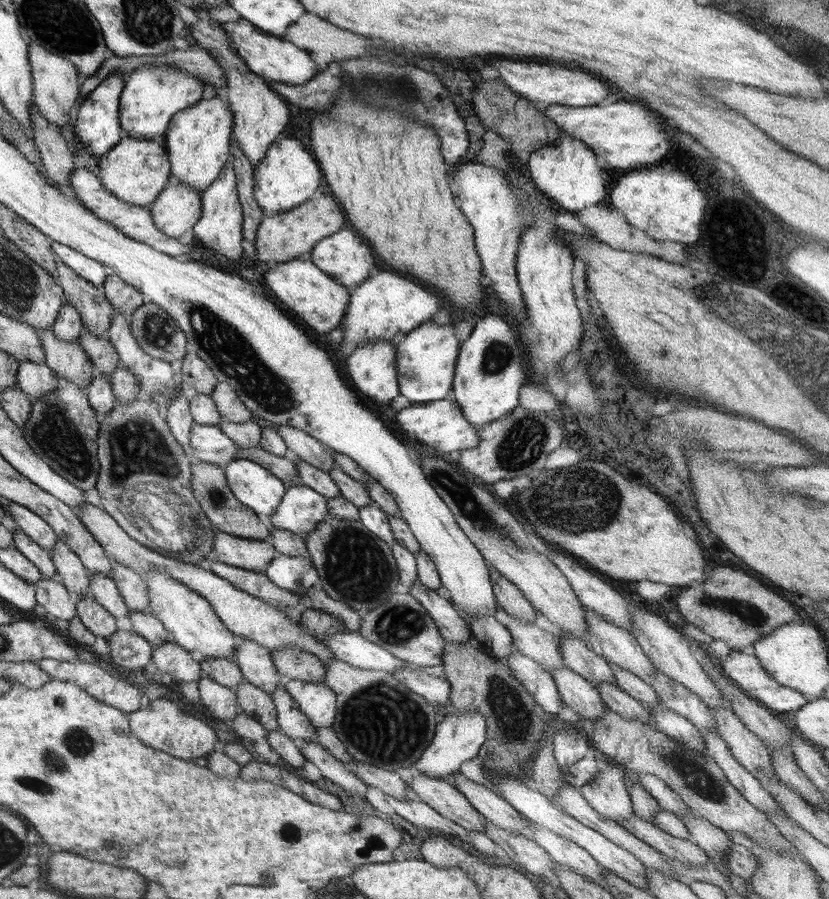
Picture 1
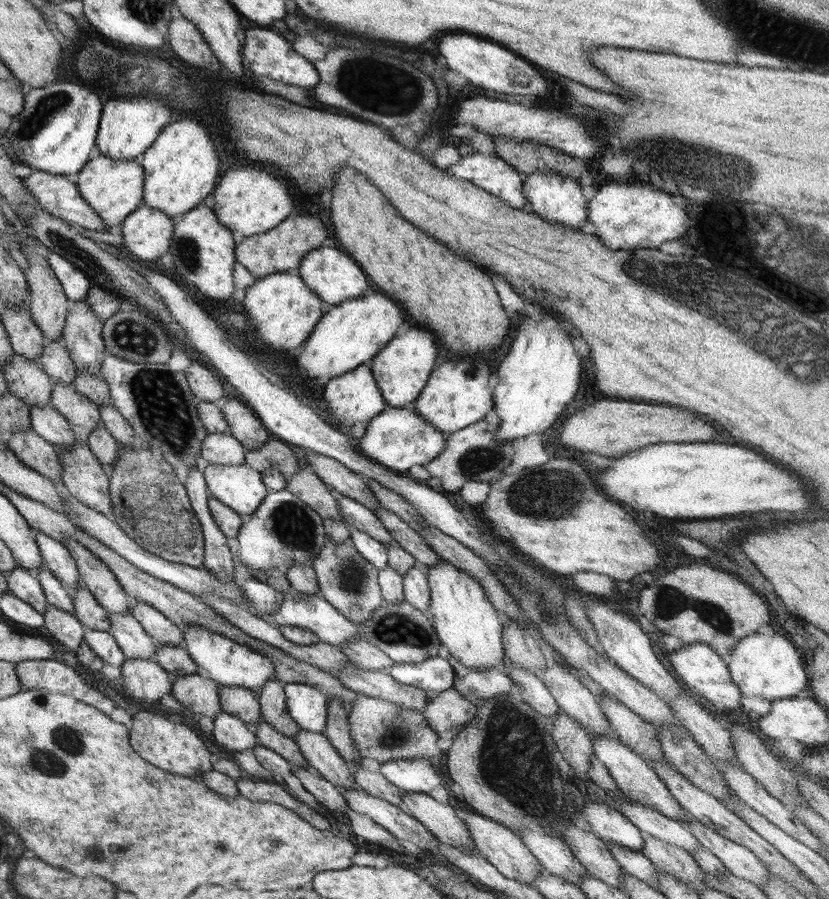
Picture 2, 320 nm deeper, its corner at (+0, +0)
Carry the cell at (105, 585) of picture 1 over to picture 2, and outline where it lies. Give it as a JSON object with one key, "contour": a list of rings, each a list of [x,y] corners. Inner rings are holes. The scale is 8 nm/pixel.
{"contour":[[[109,613],[109,633],[119,644],[125,657],[152,658],[161,644],[150,636],[130,614]]]}

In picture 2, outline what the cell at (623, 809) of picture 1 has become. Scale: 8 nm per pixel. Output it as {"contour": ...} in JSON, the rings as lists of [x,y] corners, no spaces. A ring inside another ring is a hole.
{"contour":[[[589,803],[581,812],[592,828],[592,834],[605,843],[615,842],[629,850],[641,851],[644,833],[611,803]]]}

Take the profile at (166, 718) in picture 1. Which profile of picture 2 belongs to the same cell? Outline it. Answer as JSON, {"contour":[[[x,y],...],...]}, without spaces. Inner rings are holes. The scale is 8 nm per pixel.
{"contour":[[[136,711],[132,717],[131,745],[146,762],[178,776],[196,776],[213,769],[211,756],[204,740],[186,724],[170,721],[162,714]]]}

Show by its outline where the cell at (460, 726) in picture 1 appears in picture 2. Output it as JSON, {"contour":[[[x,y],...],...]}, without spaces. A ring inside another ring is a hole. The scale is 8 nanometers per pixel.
{"contour":[[[427,758],[391,760],[380,764],[379,773],[401,791],[430,794],[442,784],[442,773]]]}

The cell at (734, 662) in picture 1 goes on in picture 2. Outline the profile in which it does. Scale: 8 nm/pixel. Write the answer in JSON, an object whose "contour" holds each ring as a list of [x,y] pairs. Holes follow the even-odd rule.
{"contour":[[[687,644],[685,647],[676,649],[668,654],[668,662],[672,664],[672,668],[680,676],[680,680],[688,686],[688,692],[693,691],[697,696],[702,696],[719,712],[739,708],[740,699],[742,699],[741,690],[731,679],[726,659],[714,652],[707,644]]]}

